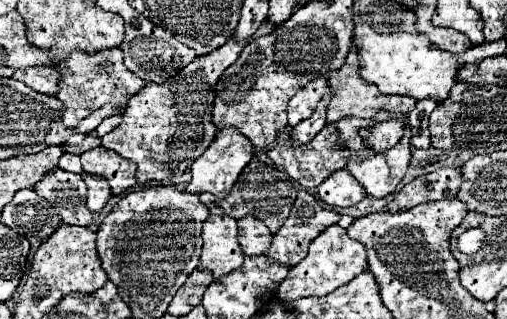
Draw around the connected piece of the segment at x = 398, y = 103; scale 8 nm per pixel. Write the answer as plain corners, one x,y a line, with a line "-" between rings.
355,43
351,45
351,53
347,55
347,61
341,69
333,71
331,73
331,79
329,79
329,85
333,87
333,99
327,107
327,121
329,123
335,123
337,119
341,117
347,117
347,115
353,115
353,117
359,117
359,119
371,119
375,117
375,113
379,109
387,109
387,111
393,111
393,113
409,113
413,107
415,107
415,99
407,97
407,95
383,95
379,91
379,87
375,87
373,83
367,83
359,77
359,67
357,67
357,49
355,49

